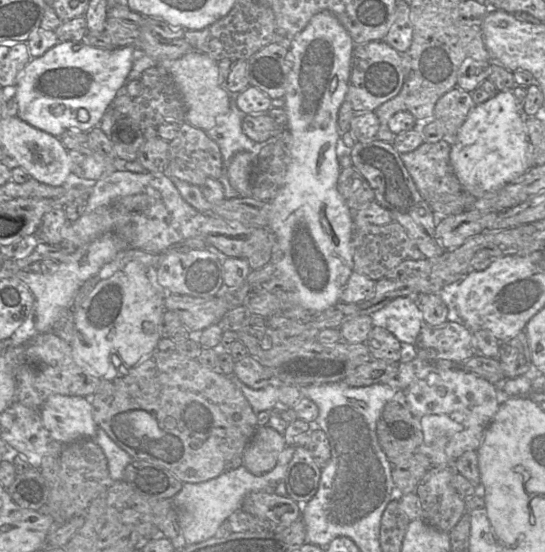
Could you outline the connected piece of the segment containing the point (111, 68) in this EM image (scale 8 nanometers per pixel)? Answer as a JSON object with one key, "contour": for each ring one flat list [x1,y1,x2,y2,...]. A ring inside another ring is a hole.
{"contour":[[59,41,44,55,31,58,24,68,16,86,17,116,29,125,58,138,68,129,78,129,87,133,90,129,100,124,119,90,127,83,127,77,138,54,139,50,131,46,105,50,87,45,82,41],[79,109,85,109,88,112,88,121,80,122,77,119]]}

